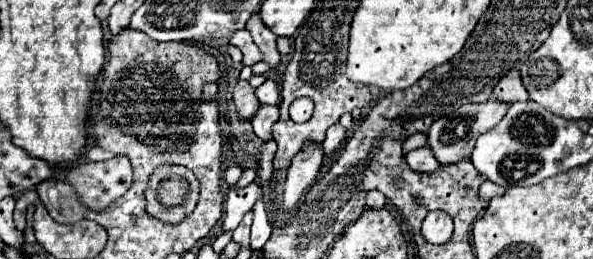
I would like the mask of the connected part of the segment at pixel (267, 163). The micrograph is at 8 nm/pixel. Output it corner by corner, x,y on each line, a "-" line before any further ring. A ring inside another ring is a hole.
270,139
270,141
264,141
262,147
260,147
260,171
258,171
258,177
256,177
256,183
260,187
264,187
264,183
272,177
272,159
274,159
274,153
276,153
276,141

